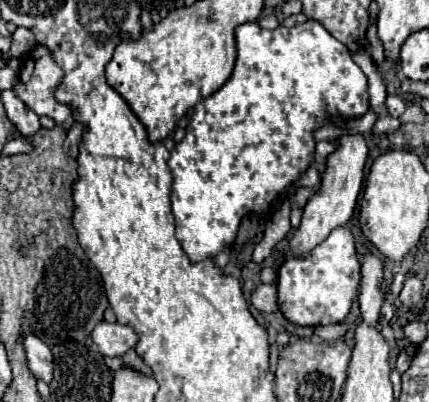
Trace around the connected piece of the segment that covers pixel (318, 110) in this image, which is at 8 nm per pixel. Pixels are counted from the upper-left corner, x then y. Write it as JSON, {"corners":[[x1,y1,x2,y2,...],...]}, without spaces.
{"corners":[[305,21,301,25,295,25,291,29,279,25,277,29,269,31,269,29,263,29,259,27,257,23,245,23,241,25,237,31,237,61,235,61,235,69,233,69,233,75,229,77,229,81,219,89,215,91,213,95,201,99,195,109,193,109,193,117,187,125,187,135,181,143,175,145,175,149,171,151,171,157,169,157,169,169,173,173,173,185,171,185,171,209,173,209,173,215,175,215,175,221,177,221,177,239,181,243,181,247,185,249,185,253,189,255,189,259,193,263,197,261,203,261,205,257,213,257,217,255,225,245,231,245,235,241,235,235,237,235,237,229,239,229,239,223,241,223,241,217,245,213,269,213,269,209,273,207,273,203,277,203,279,199,283,199,285,195,289,195,287,191,287,185,291,181,295,181,309,165,313,165,313,157,311,157,311,151,315,147,315,141,311,137,311,133,317,129,317,127,323,127,327,125,327,119,331,115,341,115,345,119,359,119,363,117,367,111,369,111,369,93,367,93,367,77,363,75,363,71,357,67,357,63,353,61,349,49,339,43,321,23,317,21]]}

